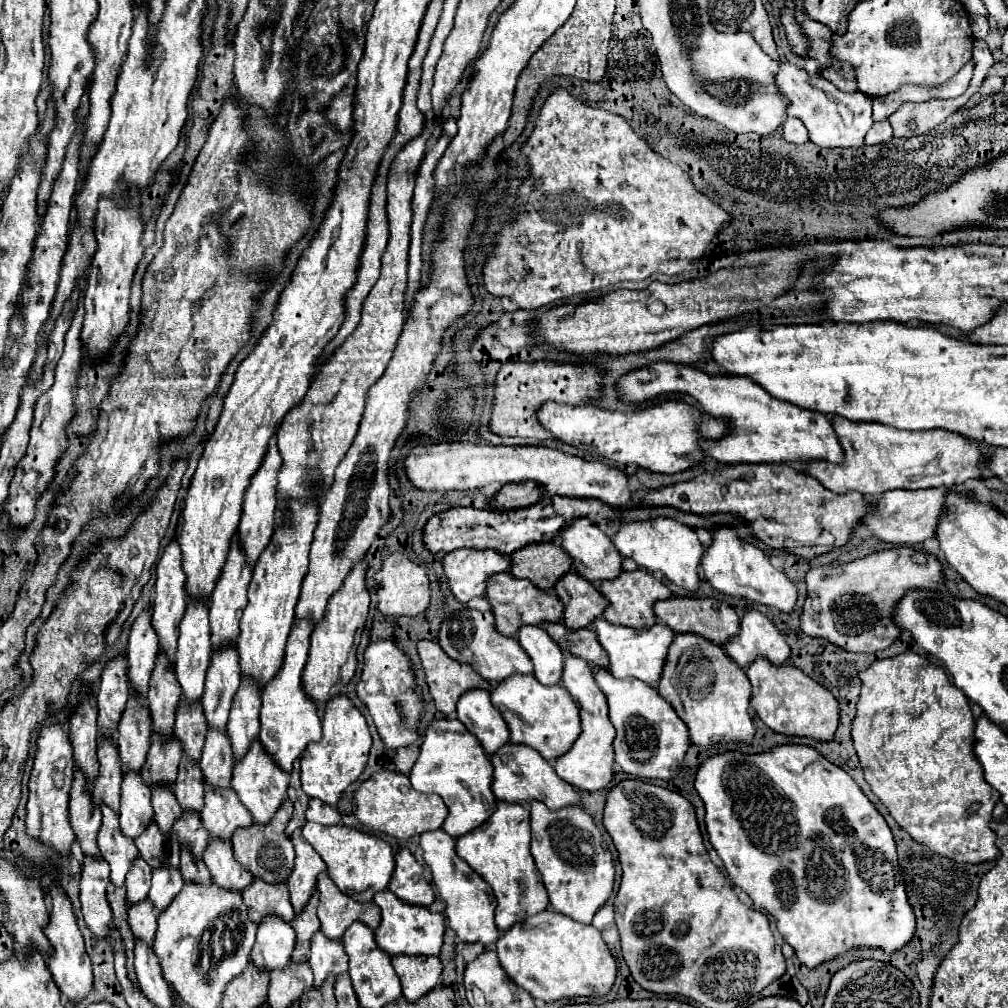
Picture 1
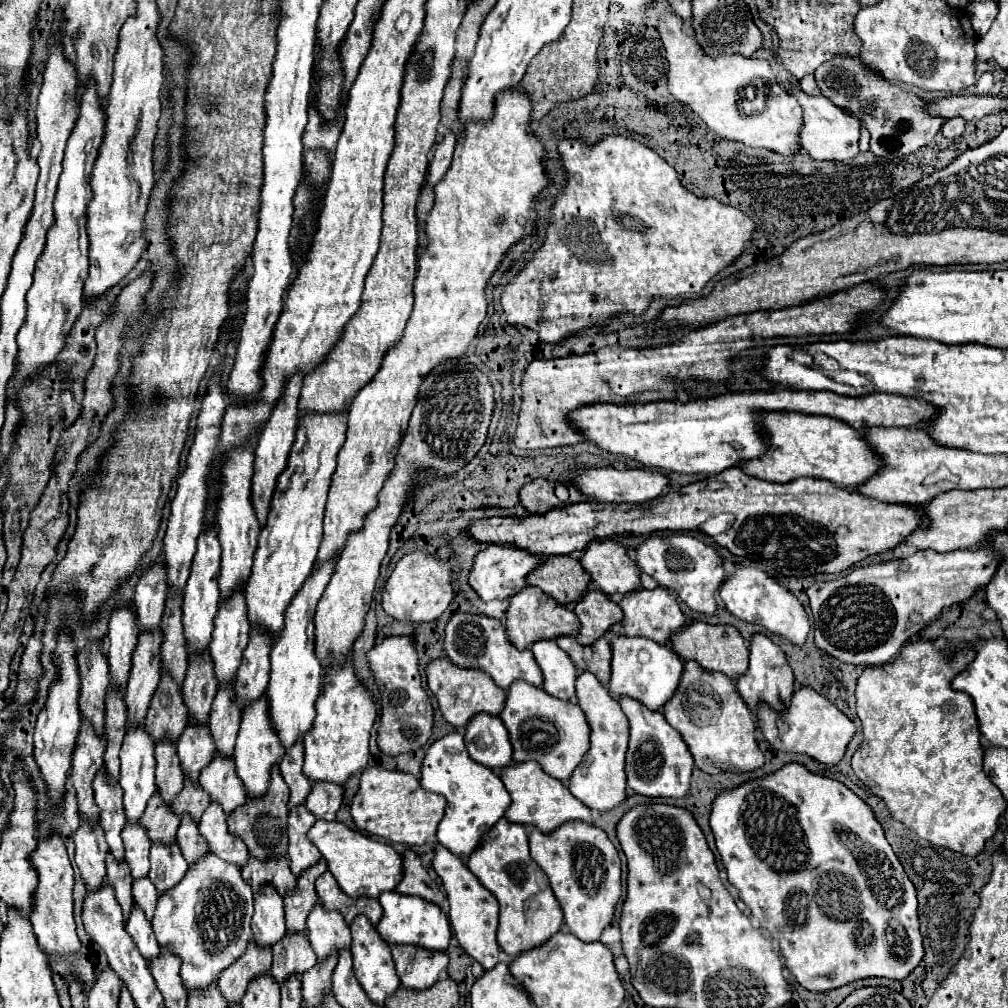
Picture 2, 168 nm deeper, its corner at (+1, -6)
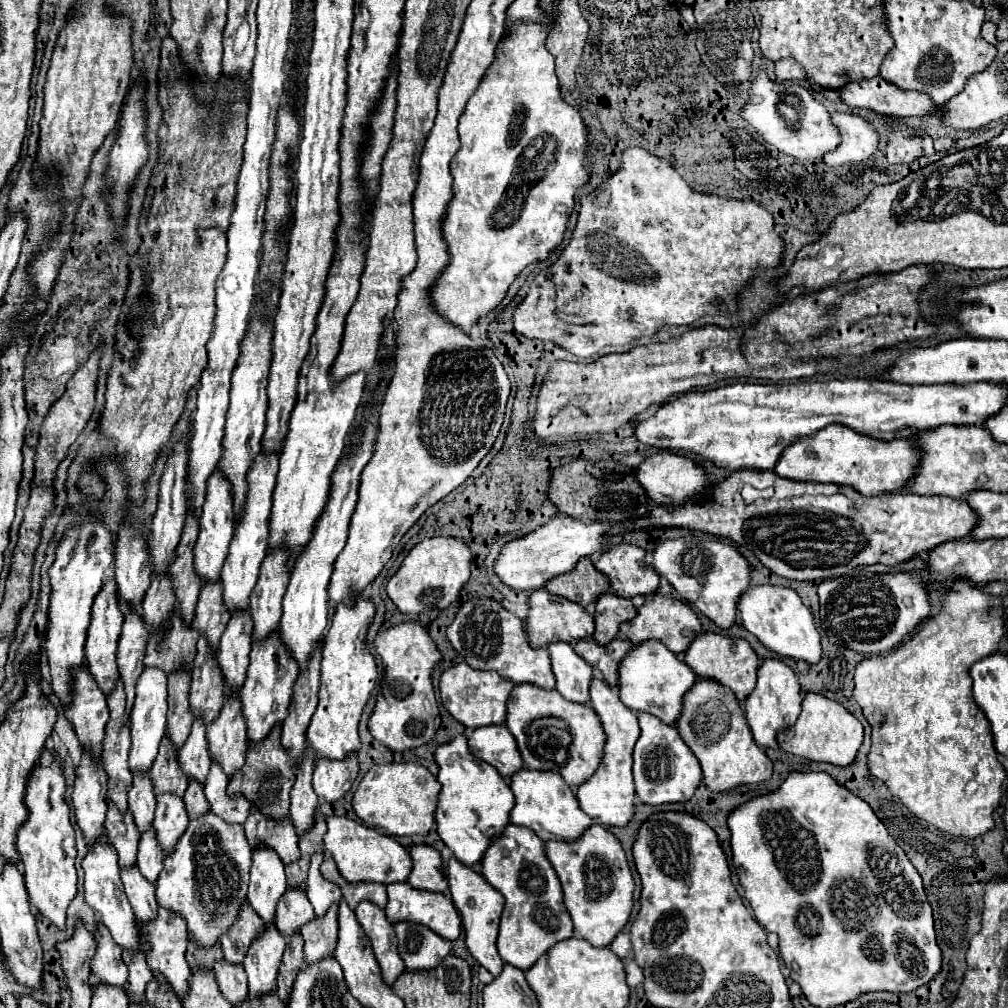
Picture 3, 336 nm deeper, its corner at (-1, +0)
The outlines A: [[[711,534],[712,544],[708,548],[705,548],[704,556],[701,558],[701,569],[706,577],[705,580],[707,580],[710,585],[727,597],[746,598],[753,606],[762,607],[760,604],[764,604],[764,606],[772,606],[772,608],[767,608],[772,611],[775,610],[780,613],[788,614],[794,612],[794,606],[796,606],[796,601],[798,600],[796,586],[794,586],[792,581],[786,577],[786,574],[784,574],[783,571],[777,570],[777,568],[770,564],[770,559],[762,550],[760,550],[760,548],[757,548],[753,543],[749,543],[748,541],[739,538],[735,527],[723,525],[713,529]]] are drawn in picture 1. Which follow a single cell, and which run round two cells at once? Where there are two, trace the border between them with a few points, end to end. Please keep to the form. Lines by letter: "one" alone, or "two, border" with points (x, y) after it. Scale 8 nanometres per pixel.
A: one

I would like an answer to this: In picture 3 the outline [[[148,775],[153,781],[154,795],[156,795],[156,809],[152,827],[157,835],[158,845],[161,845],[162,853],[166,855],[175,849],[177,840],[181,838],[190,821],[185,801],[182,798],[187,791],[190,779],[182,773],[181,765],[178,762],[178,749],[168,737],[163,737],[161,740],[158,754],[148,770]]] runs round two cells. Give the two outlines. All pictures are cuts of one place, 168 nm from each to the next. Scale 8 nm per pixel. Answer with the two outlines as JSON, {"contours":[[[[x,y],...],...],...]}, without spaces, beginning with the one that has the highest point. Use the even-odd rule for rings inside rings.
{"contours":[[[[168,737],[161,740],[158,754],[148,770],[148,775],[154,784],[154,795],[172,793],[183,797],[187,791],[190,779],[182,773],[178,762],[178,749]]],[[[178,794],[156,795],[156,809],[152,827],[164,855],[172,853],[177,840],[185,832],[190,818],[185,801]]]]}

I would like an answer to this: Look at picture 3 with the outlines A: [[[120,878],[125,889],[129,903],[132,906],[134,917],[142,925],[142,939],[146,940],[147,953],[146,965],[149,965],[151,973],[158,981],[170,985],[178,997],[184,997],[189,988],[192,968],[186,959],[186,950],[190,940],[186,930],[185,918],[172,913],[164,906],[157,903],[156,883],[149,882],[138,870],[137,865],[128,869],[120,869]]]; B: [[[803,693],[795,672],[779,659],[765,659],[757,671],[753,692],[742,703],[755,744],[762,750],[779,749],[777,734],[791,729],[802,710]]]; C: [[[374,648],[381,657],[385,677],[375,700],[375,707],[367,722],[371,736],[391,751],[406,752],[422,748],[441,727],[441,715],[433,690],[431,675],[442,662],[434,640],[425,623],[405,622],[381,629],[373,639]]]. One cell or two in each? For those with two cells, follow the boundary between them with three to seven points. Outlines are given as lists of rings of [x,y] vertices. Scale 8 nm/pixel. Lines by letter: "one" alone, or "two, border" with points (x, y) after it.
A: two, border (158, 905), (156, 915), (146, 924), (142, 925)
B: one
C: one

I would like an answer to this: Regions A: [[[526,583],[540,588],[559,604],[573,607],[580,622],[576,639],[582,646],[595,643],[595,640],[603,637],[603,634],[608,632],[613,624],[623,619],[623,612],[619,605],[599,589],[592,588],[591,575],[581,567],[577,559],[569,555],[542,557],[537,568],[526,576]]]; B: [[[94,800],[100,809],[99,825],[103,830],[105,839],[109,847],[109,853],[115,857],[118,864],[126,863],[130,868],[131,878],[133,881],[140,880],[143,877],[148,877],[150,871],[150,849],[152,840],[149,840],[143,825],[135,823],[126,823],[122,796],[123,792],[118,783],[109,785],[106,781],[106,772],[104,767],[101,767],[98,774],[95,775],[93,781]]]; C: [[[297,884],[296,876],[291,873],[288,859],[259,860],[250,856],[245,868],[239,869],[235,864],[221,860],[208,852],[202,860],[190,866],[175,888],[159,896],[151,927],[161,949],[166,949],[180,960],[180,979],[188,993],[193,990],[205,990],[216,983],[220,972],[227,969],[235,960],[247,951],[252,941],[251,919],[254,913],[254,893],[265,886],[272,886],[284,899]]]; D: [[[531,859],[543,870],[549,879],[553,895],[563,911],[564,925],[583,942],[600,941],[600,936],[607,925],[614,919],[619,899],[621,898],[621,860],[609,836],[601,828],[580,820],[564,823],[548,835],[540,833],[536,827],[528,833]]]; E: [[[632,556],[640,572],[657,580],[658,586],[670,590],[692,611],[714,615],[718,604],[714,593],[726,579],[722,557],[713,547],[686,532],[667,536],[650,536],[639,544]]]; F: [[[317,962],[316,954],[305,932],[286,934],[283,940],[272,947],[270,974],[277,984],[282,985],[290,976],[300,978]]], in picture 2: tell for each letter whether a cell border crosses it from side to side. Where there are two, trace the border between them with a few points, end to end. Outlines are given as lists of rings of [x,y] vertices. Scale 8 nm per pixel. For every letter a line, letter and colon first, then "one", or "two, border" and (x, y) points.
A: two, border (591, 587), (580, 597), (572, 606)
B: two, border (126, 823), (120, 833), (124, 847), (124, 862)
C: two, border (241, 870), (241, 877), (254, 892)
D: one
E: one
F: one

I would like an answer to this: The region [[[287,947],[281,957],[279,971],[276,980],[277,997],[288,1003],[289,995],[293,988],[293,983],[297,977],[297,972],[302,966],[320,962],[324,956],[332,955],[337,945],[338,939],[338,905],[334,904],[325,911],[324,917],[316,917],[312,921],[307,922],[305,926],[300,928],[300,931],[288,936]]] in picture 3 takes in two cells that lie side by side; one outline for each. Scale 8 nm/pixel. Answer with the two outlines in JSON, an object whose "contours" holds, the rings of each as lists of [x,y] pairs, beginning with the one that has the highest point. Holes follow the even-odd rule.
{"contours":[[[[334,904],[325,911],[324,917],[316,917],[300,928],[304,940],[304,958],[307,964],[320,962],[324,956],[332,955],[338,939],[338,905]]],[[[300,931],[288,936],[287,939],[287,947],[285,947],[285,952],[281,957],[276,980],[277,997],[283,1003],[288,1003],[297,972],[306,963],[304,958],[304,940]]]]}

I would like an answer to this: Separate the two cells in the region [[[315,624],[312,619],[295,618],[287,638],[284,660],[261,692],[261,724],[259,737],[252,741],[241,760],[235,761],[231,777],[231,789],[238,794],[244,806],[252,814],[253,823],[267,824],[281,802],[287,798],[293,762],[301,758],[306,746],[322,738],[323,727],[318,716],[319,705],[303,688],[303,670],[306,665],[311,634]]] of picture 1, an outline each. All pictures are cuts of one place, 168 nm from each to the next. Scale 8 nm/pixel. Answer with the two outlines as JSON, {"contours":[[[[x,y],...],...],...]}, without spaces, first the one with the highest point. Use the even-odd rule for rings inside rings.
{"contours":[[[[295,618],[287,638],[282,667],[275,672],[274,678],[263,684],[261,692],[259,739],[273,760],[276,760],[276,763],[288,773],[292,772],[293,762],[301,758],[306,746],[320,740],[323,734],[322,721],[318,716],[319,705],[303,688],[303,670],[308,659],[314,626],[312,619]]],[[[259,737],[252,741],[241,760],[235,761],[231,777],[231,789],[238,794],[244,806],[252,814],[253,823],[267,824],[281,802],[287,798],[290,774],[280,767],[265,750]]]]}

